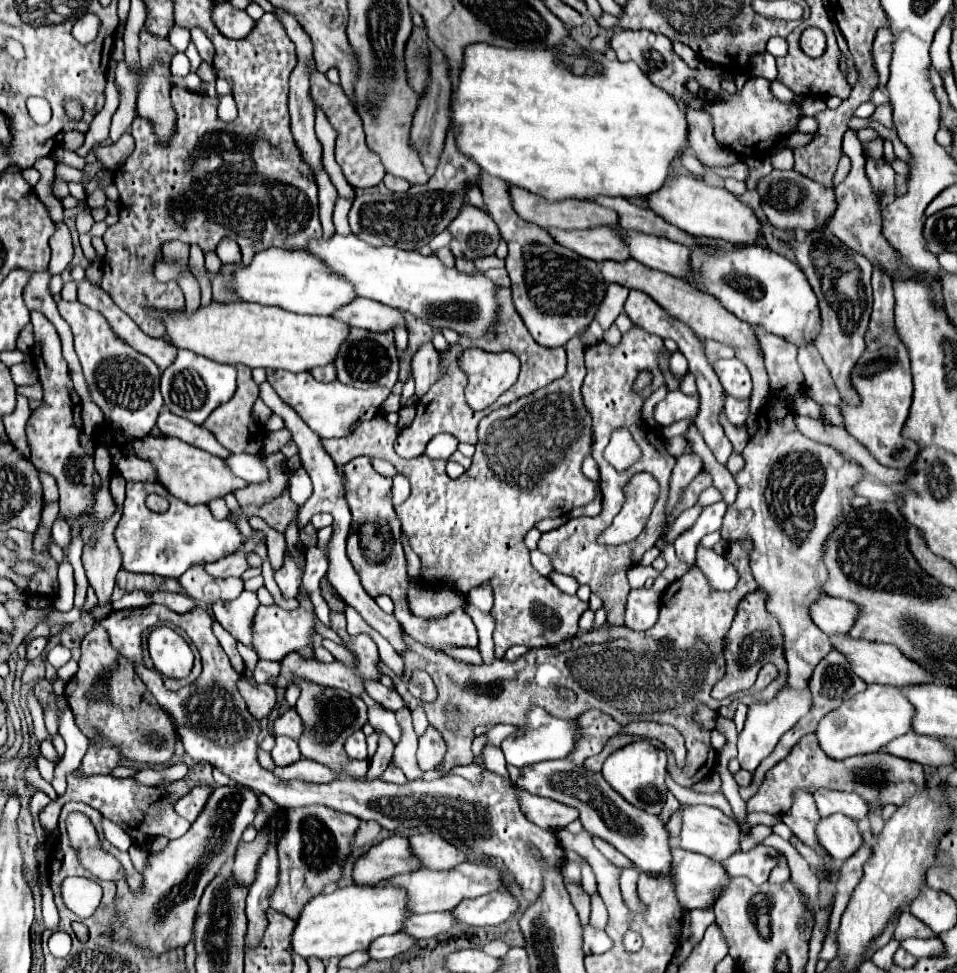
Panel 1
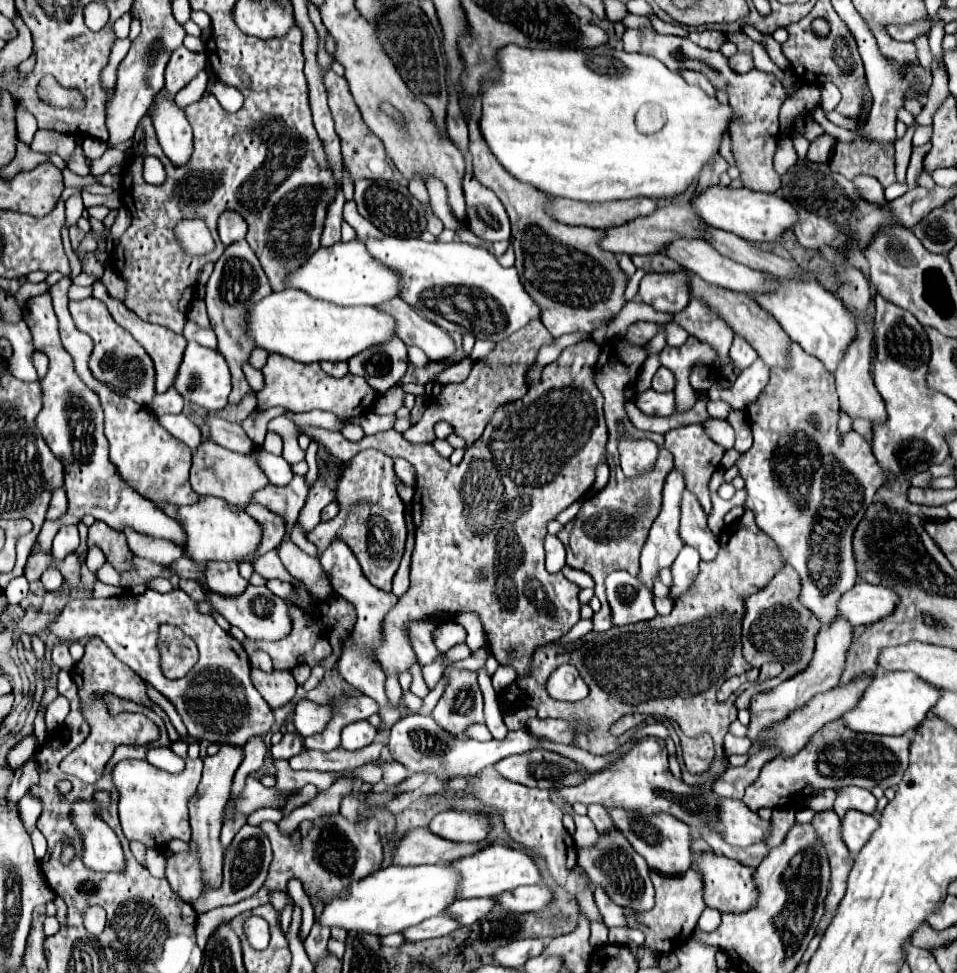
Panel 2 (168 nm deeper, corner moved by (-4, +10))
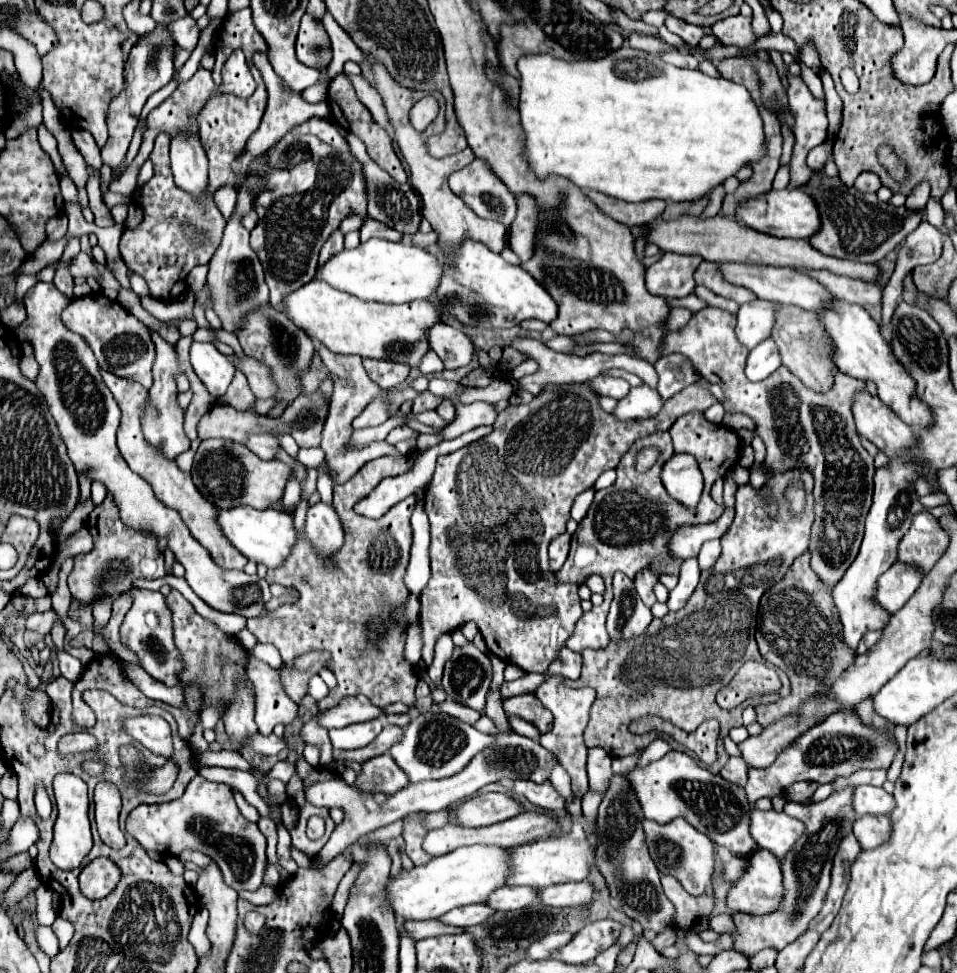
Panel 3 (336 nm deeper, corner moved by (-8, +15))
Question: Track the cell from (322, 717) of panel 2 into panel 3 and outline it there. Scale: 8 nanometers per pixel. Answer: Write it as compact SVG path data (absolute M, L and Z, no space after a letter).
M356 695L356 697L344 697L332 709L318 711L314 719L320 727L334 729L334 727L346 727L352 723L362 723L380 715L382 715L380 707L374 707L364 695Z

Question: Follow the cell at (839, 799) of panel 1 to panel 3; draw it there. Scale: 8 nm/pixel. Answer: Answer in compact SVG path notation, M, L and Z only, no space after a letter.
M858 785L854 789L854 799L852 807L856 815L872 813L872 815L886 815L894 809L894 797L886 793L882 787L872 787L872 785Z

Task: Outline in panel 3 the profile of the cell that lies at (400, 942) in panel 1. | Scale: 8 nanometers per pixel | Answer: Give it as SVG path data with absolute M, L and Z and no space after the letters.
M464 905L464 907L456 907L448 913L444 913L440 917L442 923L446 925L456 925L456 927L472 927L482 923L484 919L488 919L488 915L492 915L494 911L488 905Z

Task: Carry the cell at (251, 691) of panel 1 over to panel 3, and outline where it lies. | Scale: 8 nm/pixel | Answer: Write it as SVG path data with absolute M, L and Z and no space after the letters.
M306 653L306 655L296 657L292 667L288 667L288 665L280 667L278 675L280 675L280 681L282 681L284 693L292 701L300 703L302 697L306 695L308 679L312 675L316 675L322 667L326 667L326 659L328 659L328 653Z

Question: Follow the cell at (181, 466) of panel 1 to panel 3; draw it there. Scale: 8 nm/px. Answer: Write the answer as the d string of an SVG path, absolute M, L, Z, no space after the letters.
M206 439L196 451L192 479L200 493L204 493L204 497L208 497L216 507L250 505L254 509L268 509L282 497L284 481L290 471L288 465L280 461L264 461L236 441Z

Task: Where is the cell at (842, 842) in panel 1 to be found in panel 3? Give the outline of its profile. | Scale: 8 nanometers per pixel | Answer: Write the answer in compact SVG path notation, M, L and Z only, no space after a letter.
M862 815L854 821L854 835L862 849L874 849L890 837L888 815Z

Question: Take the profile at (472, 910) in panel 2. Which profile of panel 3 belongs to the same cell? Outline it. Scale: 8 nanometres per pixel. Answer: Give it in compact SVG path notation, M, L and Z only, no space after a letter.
M500 887L494 893L490 893L486 903L494 911L512 911L528 907L536 897L538 893L532 887Z

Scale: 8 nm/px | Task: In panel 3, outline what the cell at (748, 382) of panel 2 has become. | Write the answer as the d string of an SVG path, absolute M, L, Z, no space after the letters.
M768 339L768 341L762 341L756 349L750 351L744 373L750 381L762 381L768 375L772 375L780 365L782 363L780 363L778 349L776 349L774 341Z

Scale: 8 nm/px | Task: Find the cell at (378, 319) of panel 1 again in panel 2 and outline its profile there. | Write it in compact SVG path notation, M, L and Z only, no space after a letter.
M392 300L378 306L378 310L390 314L396 320L396 334L406 346L418 346L424 350L430 362L442 362L452 358L454 340L440 326L418 316L404 300Z

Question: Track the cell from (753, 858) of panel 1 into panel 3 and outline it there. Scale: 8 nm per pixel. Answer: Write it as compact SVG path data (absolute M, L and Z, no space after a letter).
M670 751L668 755L648 763L646 767L632 769L626 775L626 779L646 819L668 823L676 817L684 817L690 825L708 835L714 843L726 847L728 851L740 857L750 857L758 849L758 845L752 841L748 833L750 803L746 801L744 789L728 783L720 775L712 775L686 753Z

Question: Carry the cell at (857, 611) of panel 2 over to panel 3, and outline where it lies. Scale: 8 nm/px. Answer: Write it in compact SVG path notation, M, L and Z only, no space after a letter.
M892 565L880 579L874 601L888 613L894 615L902 605L914 595L920 587L922 575L916 569L908 569L908 565Z

